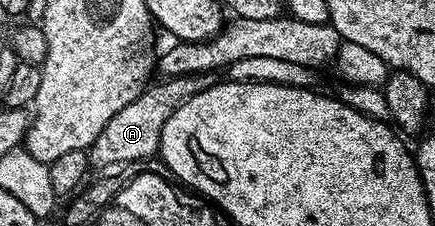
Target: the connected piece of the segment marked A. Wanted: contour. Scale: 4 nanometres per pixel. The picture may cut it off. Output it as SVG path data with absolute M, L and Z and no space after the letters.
M201 72L165 78L160 82L162 84L150 83L145 91L139 94L139 98L131 102L131 106L123 106L123 110L119 110L119 114L115 114L115 118L111 118L107 126L103 126L103 134L95 138L91 149L91 160L96 167L98 164L101 167L99 169L105 170L109 168L108 164L117 166L126 161L145 162L149 160L148 156L156 157L161 147L163 126L167 126L167 118L171 118L171 114L175 114L175 110L179 110L183 102L195 98L195 94L211 87L215 76L212 72Z

